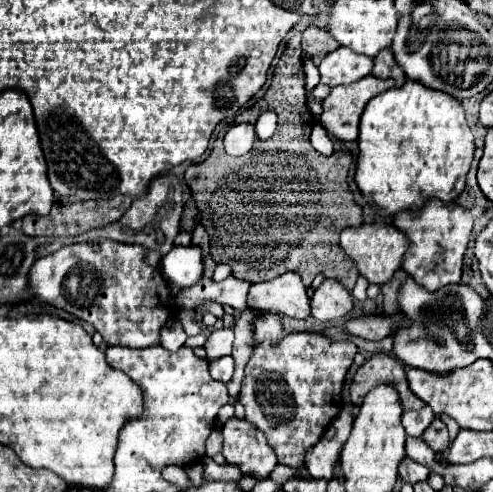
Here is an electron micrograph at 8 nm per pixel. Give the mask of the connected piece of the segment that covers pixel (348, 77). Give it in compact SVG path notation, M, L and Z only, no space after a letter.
M338 47L336 51L324 55L318 65L322 83L330 87L360 81L362 77L372 73L372 67L374 67L374 61L370 57L362 57L346 47Z

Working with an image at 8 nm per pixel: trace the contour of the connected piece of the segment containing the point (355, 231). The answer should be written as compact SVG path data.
M372 223L372 225L344 229L340 235L340 247L346 253L346 257L356 265L358 273L368 279L368 283L382 287L400 269L402 253L406 253L406 239L404 239L404 233L398 231L394 225Z

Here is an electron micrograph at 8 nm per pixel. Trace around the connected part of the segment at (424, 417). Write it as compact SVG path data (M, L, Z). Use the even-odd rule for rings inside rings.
M424 405L424 409L420 409L420 411L404 411L402 425L406 429L406 435L420 437L426 431L426 427L432 423L432 419L434 419L432 409L428 405Z

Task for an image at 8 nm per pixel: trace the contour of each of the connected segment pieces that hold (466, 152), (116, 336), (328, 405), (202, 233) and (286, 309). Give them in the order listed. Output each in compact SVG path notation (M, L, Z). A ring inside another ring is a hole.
M408 79L402 87L394 87L368 101L360 117L358 147L360 153L354 181L360 193L372 199L372 203L380 209L388 209L390 215L398 215L402 211L416 215L426 199L436 197L440 201L452 203L464 191L466 173L474 157L474 135L466 123L460 101L454 101L454 97L446 97Z
M96 241L96 243L76 243L66 245L60 251L42 257L30 269L30 289L34 289L34 297L48 301L50 305L72 313L74 317L88 321L96 327L96 331L104 337L104 345L120 345L120 347L152 347L158 345L160 329L176 311L172 307L172 297L166 291L166 281L160 269L144 263L144 249L140 245L124 245L114 241Z
M288 333L278 343L262 341L258 347L254 347L254 353L244 371L244 381L238 401L246 409L246 421L256 425L256 429L260 429L266 435L268 445L274 449L278 457L278 463L288 465L292 469L300 469L304 465L306 451L320 441L322 433L340 413L340 401L342 401L340 393L342 393L344 377L356 353L358 349L354 343L350 341L334 343L318 333Z
M196 225L194 233L192 233L192 245L198 245L202 249L202 255L208 257L208 253L210 253L210 249L208 249L208 233L206 233L206 229L202 225Z
M284 273L272 281L252 285L248 291L248 307L306 319L310 315L310 297L300 275Z

